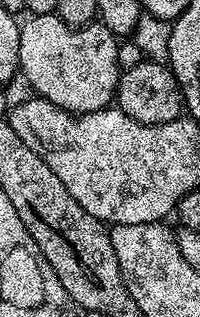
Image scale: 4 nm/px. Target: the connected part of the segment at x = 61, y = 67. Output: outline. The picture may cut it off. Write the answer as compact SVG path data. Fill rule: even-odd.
M98 20L88 26L78 27L71 42L19 43L19 61L24 67L36 66L36 74L26 75L28 84L38 97L60 106L71 114L88 114L108 109L119 89L120 39Z

